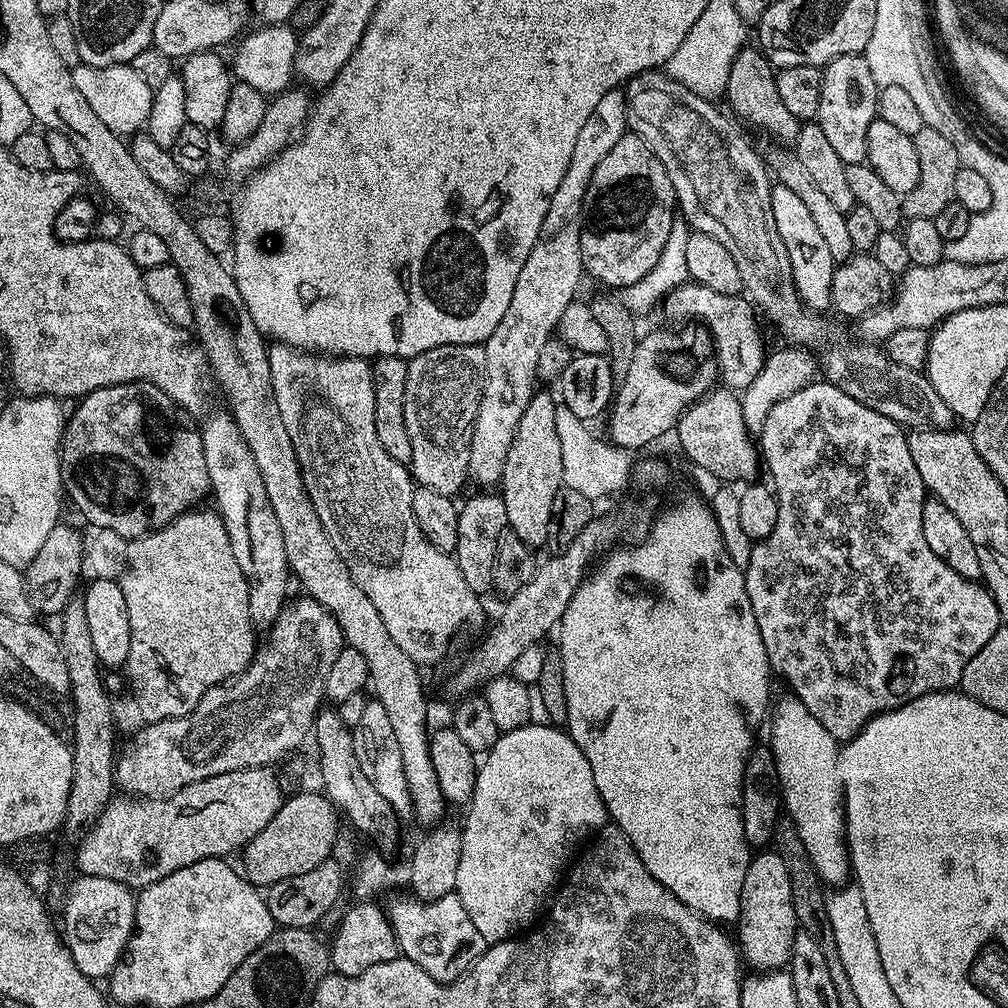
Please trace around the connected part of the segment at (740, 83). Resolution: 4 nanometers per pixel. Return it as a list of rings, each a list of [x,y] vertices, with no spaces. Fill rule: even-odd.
[[[757,47],[741,48],[734,62],[731,63],[730,77],[727,79],[725,92],[731,108],[748,124],[756,128],[764,128],[765,132],[780,139],[780,142],[792,142],[801,128],[801,121],[794,118],[790,110],[783,105],[778,95],[775,69]]]

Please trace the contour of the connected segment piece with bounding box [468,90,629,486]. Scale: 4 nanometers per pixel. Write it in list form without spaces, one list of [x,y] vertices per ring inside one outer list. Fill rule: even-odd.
[[[617,90],[605,94],[578,133],[578,142],[574,142],[574,150],[570,154],[570,166],[566,166],[562,183],[558,190],[554,190],[554,198],[550,198],[546,218],[542,218],[542,230],[538,230],[538,242],[534,242],[534,250],[530,250],[530,258],[526,258],[526,266],[522,266],[522,274],[518,274],[510,306],[506,314],[502,314],[502,322],[498,322],[494,334],[490,334],[490,338],[483,343],[486,350],[486,378],[482,402],[472,423],[468,463],[468,480],[480,484],[476,486],[496,486],[502,478],[506,454],[510,454],[510,442],[514,442],[518,422],[522,422],[522,414],[526,406],[530,406],[530,398],[538,388],[538,353],[548,340],[553,339],[562,314],[577,299],[580,276],[585,275],[580,235],[590,178],[594,178],[598,162],[606,158],[607,152],[618,143],[618,138],[628,131],[625,93]]]

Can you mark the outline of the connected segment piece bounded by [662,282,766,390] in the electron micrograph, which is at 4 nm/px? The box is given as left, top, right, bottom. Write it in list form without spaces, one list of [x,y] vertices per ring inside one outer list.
[[[685,282],[664,297],[663,308],[665,318],[673,320],[668,321],[673,325],[699,322],[707,328],[712,336],[716,365],[720,367],[718,380],[723,387],[743,390],[750,386],[750,382],[754,382],[754,378],[758,378],[766,359],[766,347],[764,348],[764,340],[760,337],[760,328],[756,325],[757,313],[743,295],[718,294],[710,290],[710,286]]]

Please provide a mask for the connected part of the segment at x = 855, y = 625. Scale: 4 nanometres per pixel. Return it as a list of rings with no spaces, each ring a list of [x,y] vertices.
[[[813,382],[790,394],[790,398],[782,398],[782,402],[766,414],[766,422],[758,433],[758,451],[763,467],[766,472],[768,468],[772,475],[770,487],[778,502],[778,522],[774,522],[774,530],[769,536],[751,545],[748,568],[743,569],[743,574],[746,594],[754,610],[754,622],[758,622],[758,634],[762,634],[766,646],[768,665],[779,679],[781,676],[792,687],[789,688],[791,695],[804,703],[806,710],[810,710],[810,714],[814,714],[814,718],[830,730],[837,742],[847,742],[881,712],[892,712],[931,692],[955,689],[962,678],[962,670],[966,670],[966,662],[970,662],[970,658],[974,658],[974,654],[990,642],[992,635],[1002,627],[1002,621],[987,587],[975,580],[962,578],[962,574],[946,566],[946,562],[942,562],[942,558],[938,558],[938,554],[934,554],[926,543],[926,534],[922,534],[926,489],[922,474],[918,474],[918,466],[914,466],[914,458],[910,458],[905,429],[895,420],[886,418],[886,414],[878,414],[878,410],[870,410],[870,406],[850,398],[850,394],[838,386],[829,382]]]

